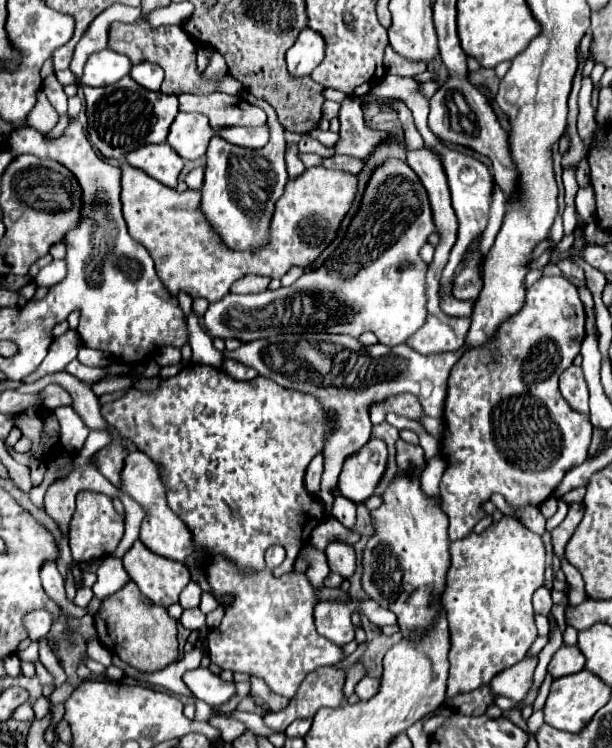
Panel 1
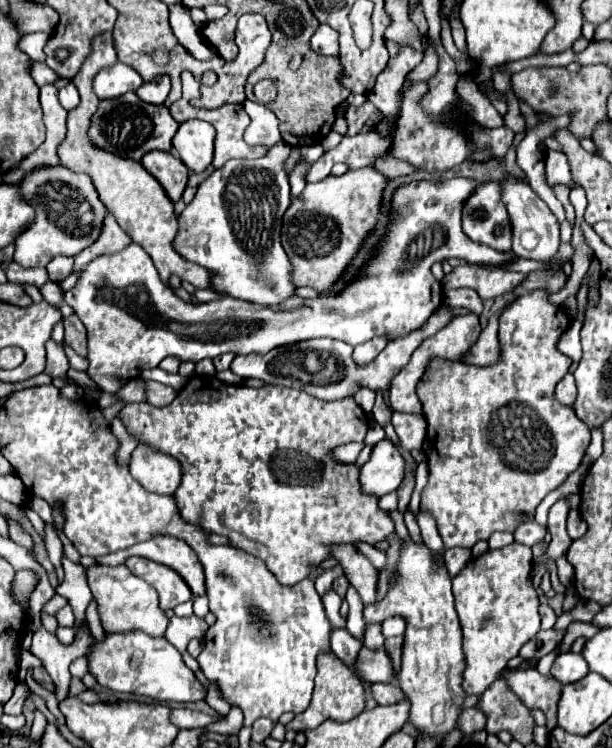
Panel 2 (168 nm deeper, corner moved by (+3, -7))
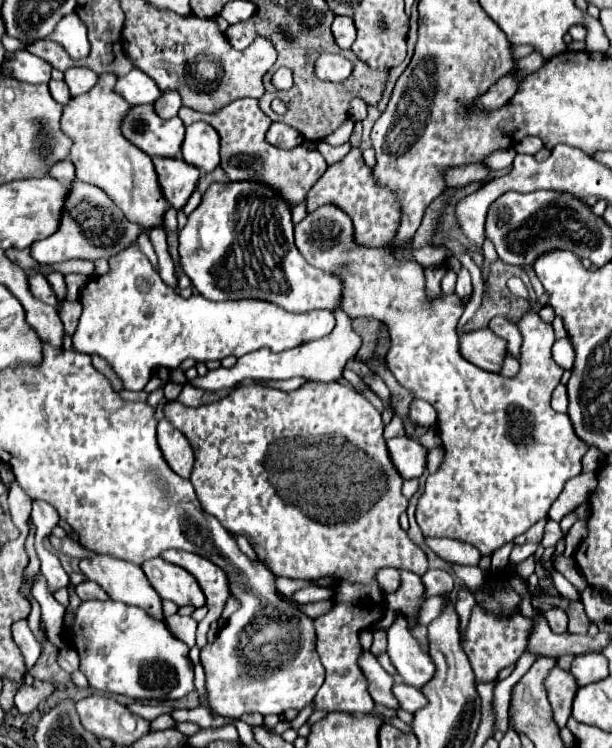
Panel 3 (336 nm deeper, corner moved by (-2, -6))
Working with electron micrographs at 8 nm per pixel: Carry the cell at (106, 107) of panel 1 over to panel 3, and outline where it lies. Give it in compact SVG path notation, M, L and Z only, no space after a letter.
M133 107L121 129L123 135L149 157L177 157L185 137L181 119L159 119L153 107Z

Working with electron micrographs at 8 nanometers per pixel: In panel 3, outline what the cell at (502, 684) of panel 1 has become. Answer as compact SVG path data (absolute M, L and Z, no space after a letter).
M555 667L551 671L551 675L547 677L547 695L549 695L549 703L553 707L553 715L555 715L555 723L559 727L565 727L567 719L571 717L571 703L573 697L579 689L579 685L575 683L575 677L569 671L563 671L559 667Z

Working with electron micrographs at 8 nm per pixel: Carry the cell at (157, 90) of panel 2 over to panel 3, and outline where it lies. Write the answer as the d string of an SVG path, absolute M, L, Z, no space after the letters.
M165 91L163 97L159 99L159 103L155 103L155 113L161 117L161 119L171 119L179 113L181 109L181 95L177 95L175 91Z

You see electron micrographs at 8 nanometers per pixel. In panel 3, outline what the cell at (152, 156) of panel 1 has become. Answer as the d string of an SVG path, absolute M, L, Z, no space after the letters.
M155 157L153 163L155 163L155 171L159 177L159 185L165 201L177 211L183 209L183 205L195 191L199 169L185 163L183 159L173 159L173 157L171 159Z

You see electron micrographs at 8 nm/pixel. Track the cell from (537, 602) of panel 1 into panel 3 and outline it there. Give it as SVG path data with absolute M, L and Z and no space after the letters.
M561 609L547 611L547 621L549 621L551 631L555 631L555 633L565 633L567 631L567 615L565 615L565 611L561 611Z

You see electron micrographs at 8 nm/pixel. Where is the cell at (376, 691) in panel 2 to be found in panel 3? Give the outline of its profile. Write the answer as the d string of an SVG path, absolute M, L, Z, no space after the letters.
M397 683L393 687L393 691L395 691L395 697L399 699L401 709L405 709L409 713L415 713L415 711L419 711L419 709L423 709L427 705L427 699L425 699L423 691L419 691L419 689L411 687L411 685Z

